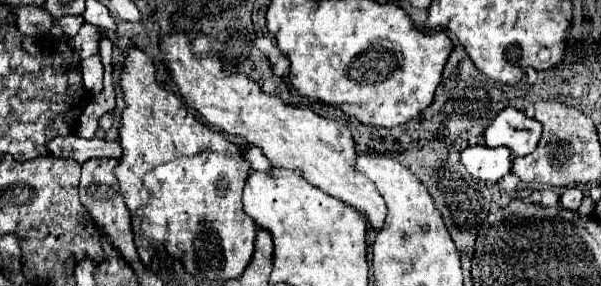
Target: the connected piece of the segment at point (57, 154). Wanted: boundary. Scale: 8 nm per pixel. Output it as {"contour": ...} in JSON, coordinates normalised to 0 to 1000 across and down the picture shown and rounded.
{"contour":[[[115,469],[108,483],[88,483],[78,497],[78,531],[88,552],[121,552],[125,566],[138,573],[151,552],[198,552],[201,510],[195,497],[178,497],[168,483],[141,490],[135,476]]]}

